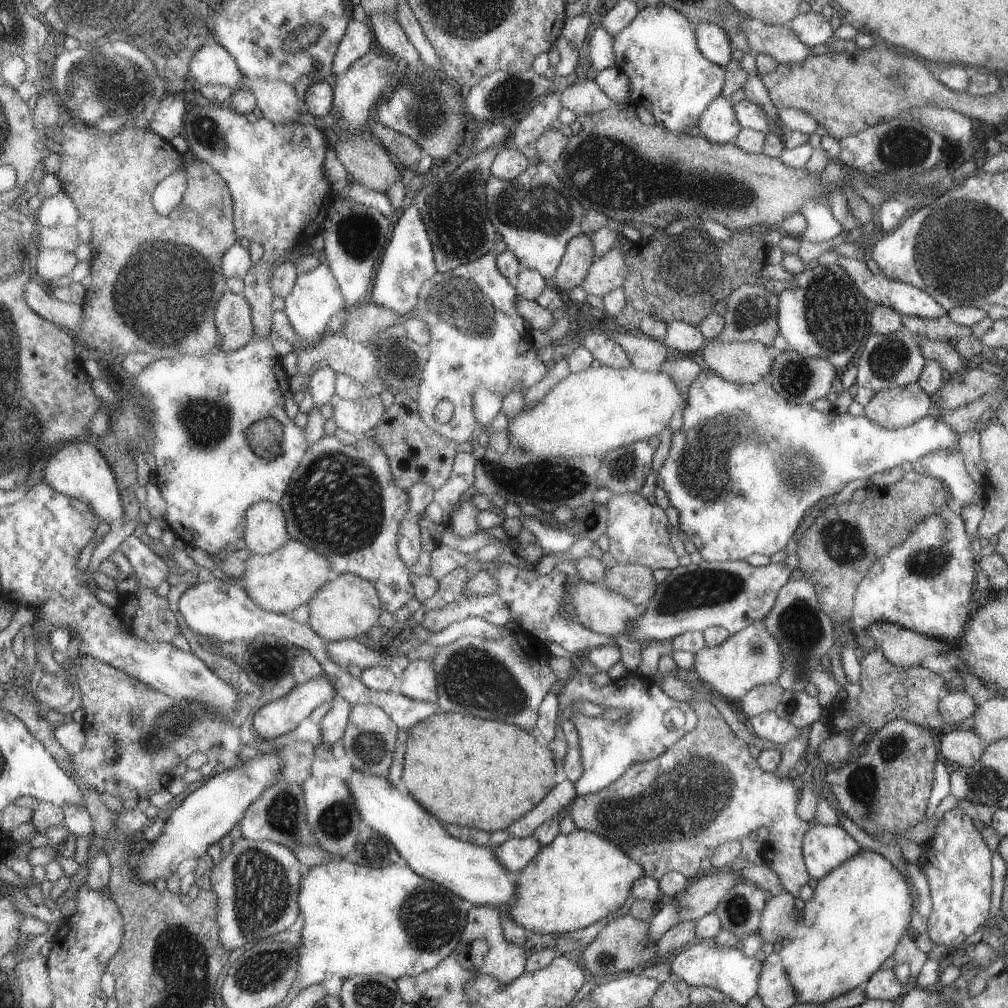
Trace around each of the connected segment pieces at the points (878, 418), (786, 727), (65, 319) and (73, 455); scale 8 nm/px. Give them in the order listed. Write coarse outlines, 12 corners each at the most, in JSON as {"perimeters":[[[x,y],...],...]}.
{"perimeters":[[[917,383],[877,391],[861,416],[879,428],[906,427],[933,401]],[[773,711],[745,720],[749,732],[783,744],[797,728]],[[35,276],[25,302],[39,316],[71,332],[83,322],[80,305],[48,296]],[[75,440],[53,452],[54,490],[123,520],[116,473],[101,451]]]}

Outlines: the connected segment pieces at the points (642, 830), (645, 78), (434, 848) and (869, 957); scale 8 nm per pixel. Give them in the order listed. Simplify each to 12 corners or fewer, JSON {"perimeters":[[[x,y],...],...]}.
{"perimeters":[[[711,702],[665,752],[568,806],[658,878],[769,830],[809,882],[791,779],[763,772]],[[647,6],[612,36],[629,101],[685,133],[721,94],[695,20]],[[352,770],[361,818],[417,874],[502,910],[533,836],[481,846],[391,783]],[[862,849],[816,880],[777,956],[822,1005],[892,955],[913,908]]]}

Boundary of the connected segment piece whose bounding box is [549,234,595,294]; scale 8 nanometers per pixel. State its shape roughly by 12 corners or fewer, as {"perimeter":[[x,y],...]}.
{"perimeter":[[589,237],[566,244],[549,284],[580,286],[594,260]]}

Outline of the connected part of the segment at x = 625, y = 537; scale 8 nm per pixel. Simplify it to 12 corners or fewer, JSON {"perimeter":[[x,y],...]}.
{"perimeter":[[637,492],[611,495],[607,552],[673,570],[664,510]]}

